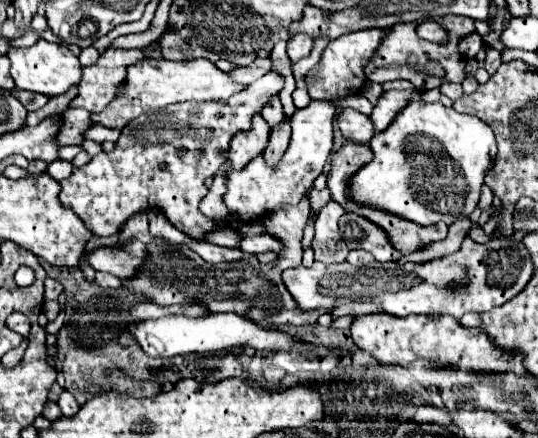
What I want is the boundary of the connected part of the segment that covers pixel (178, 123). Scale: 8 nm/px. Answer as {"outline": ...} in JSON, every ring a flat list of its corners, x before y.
{"outline":[[269,71,225,101,181,103,141,115,121,131,113,151,95,155,87,165,75,167,71,177,61,181,59,201,73,209,85,227,99,237,115,235,139,211,159,209,179,231,203,239,217,225,217,221,207,219,197,209,207,193,205,179,213,177,225,163,233,133,249,129,249,117,259,113,265,101,281,89,283,81]]}

